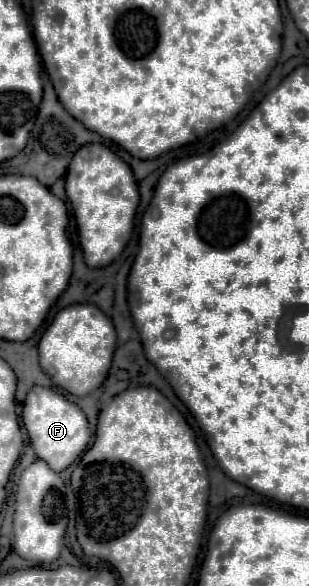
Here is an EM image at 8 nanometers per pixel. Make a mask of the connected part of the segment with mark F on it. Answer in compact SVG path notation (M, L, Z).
M39 385L29 389L25 403L23 403L21 419L29 433L35 455L39 459L43 459L57 473L67 469L81 453L85 453L85 449L89 445L91 433L89 433L89 423L87 423L85 413L75 403L67 401L55 389L39 387Z

